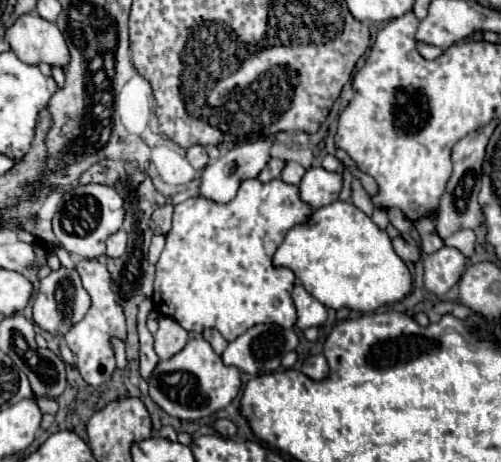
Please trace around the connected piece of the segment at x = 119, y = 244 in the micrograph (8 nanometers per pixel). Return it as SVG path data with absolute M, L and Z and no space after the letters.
M117 231L115 235L111 235L107 239L107 257L121 257L127 249L127 233L125 231Z

